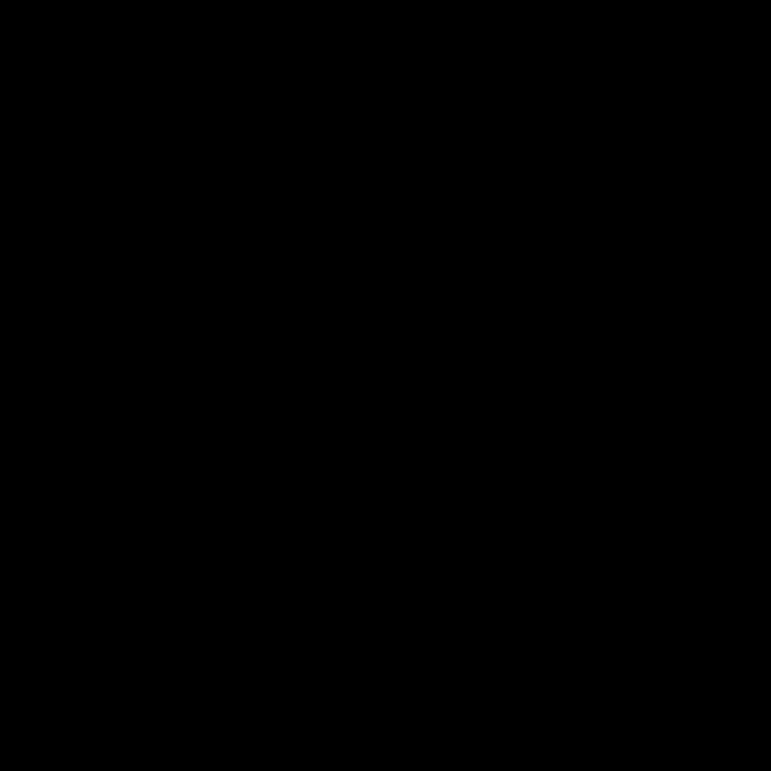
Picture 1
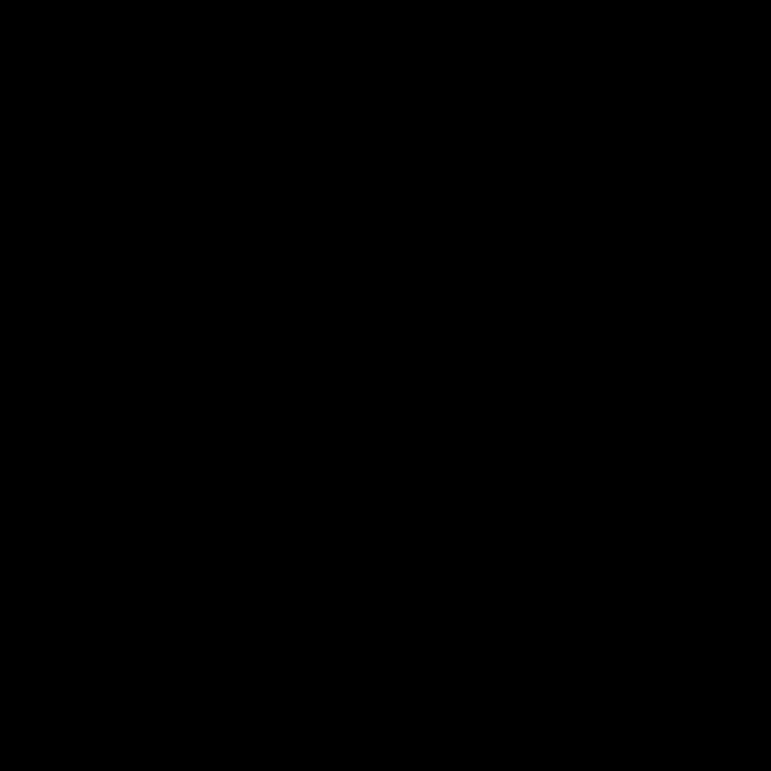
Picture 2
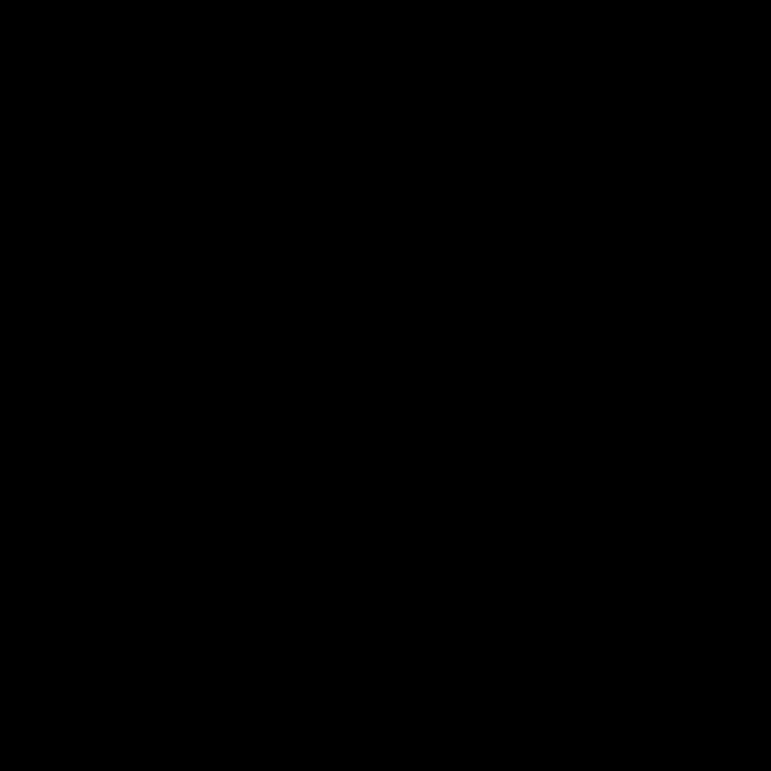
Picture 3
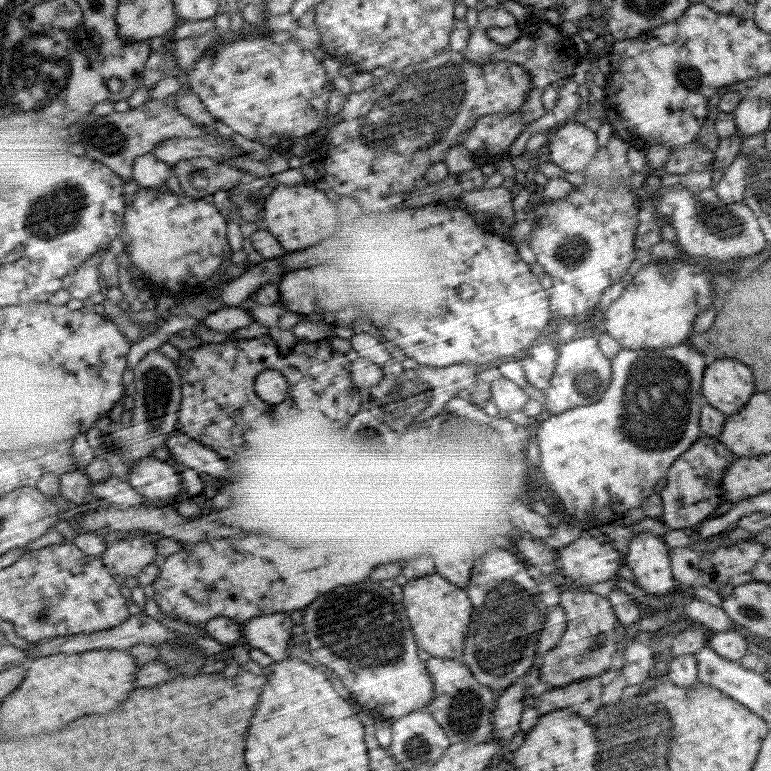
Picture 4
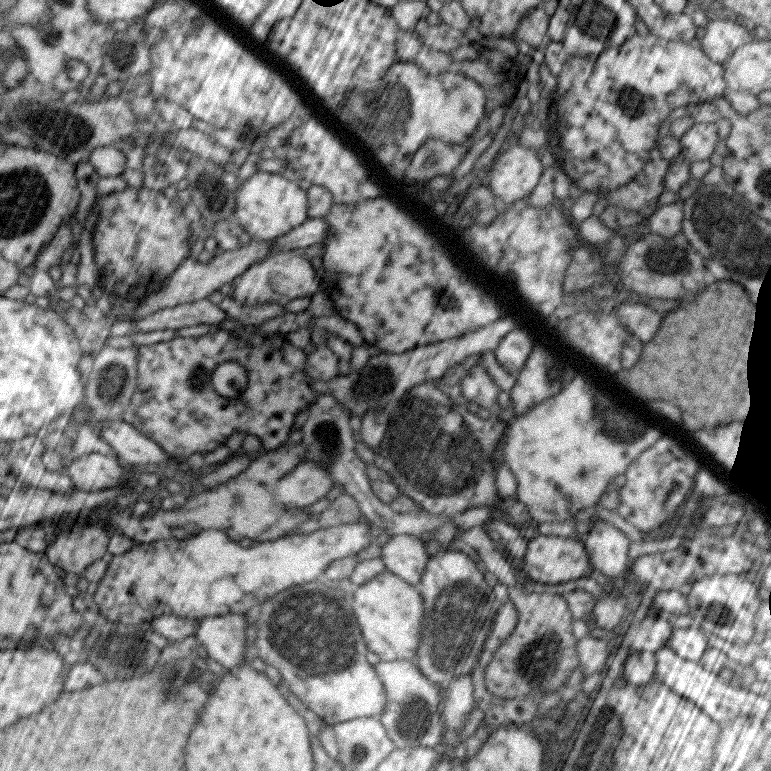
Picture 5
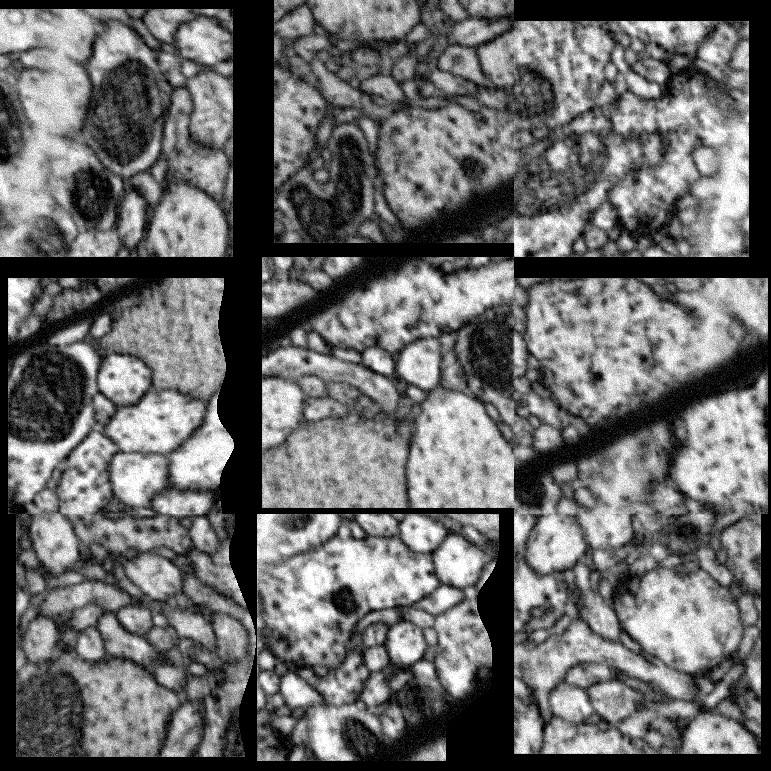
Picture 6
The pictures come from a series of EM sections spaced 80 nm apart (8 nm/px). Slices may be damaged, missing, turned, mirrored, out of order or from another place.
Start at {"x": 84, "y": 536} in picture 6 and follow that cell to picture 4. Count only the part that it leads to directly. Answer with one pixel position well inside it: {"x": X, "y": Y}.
{"x": 735, "y": 564}

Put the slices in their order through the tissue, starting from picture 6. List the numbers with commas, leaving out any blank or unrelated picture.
6, 4, 5

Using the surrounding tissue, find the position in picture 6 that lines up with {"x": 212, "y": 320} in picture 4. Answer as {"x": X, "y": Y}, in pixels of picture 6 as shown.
{"x": 406, "y": 87}

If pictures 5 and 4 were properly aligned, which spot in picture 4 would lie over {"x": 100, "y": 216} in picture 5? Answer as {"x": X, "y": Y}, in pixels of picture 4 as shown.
{"x": 143, "y": 222}

